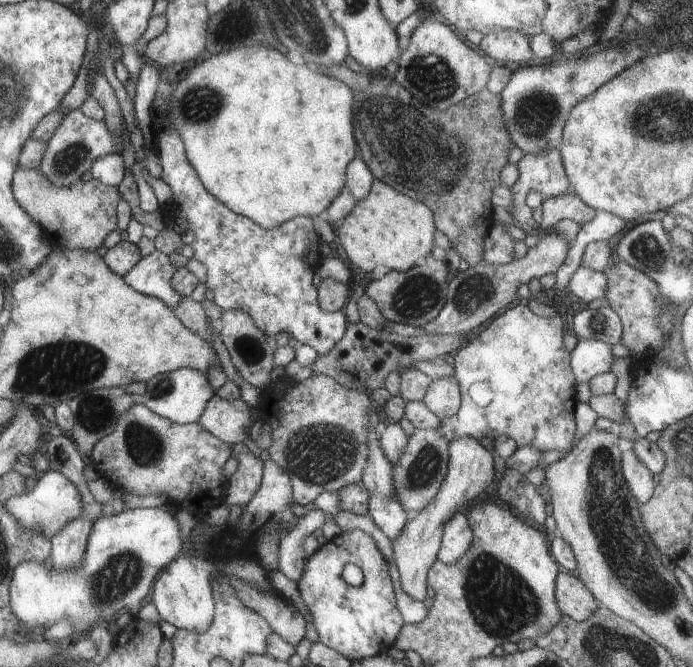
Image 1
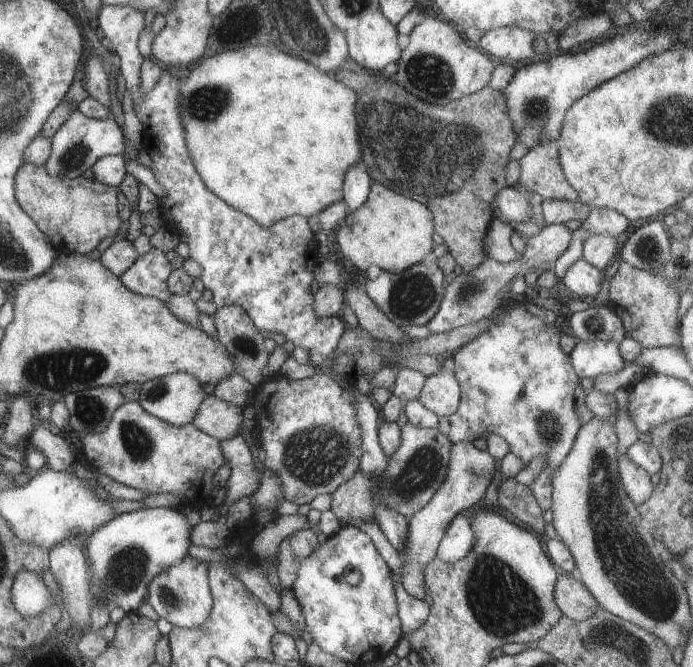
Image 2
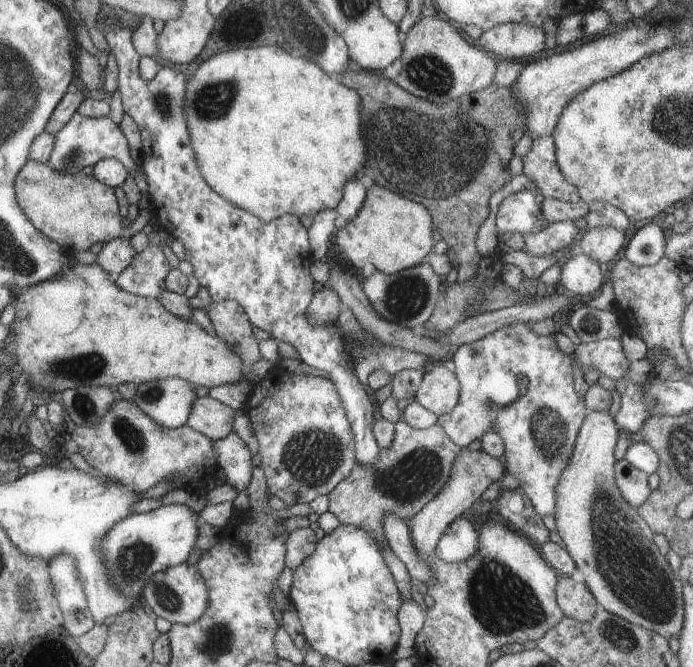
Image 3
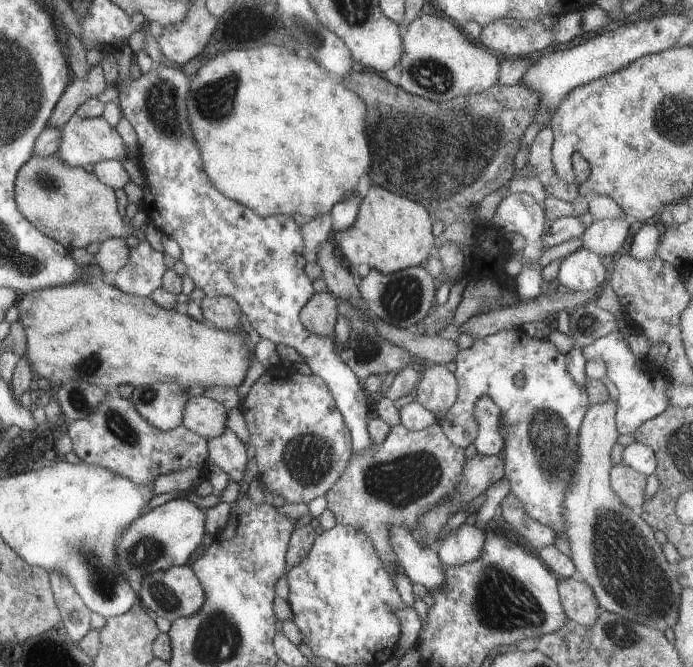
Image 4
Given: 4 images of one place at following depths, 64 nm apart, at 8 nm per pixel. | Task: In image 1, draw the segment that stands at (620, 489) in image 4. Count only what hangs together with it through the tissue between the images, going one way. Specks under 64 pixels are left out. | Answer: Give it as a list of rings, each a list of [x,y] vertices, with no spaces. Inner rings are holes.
[[[631,450],[621,454],[621,476],[629,488],[629,494],[635,498],[639,506],[643,506],[653,496],[653,476],[641,464],[641,460],[633,456]]]

